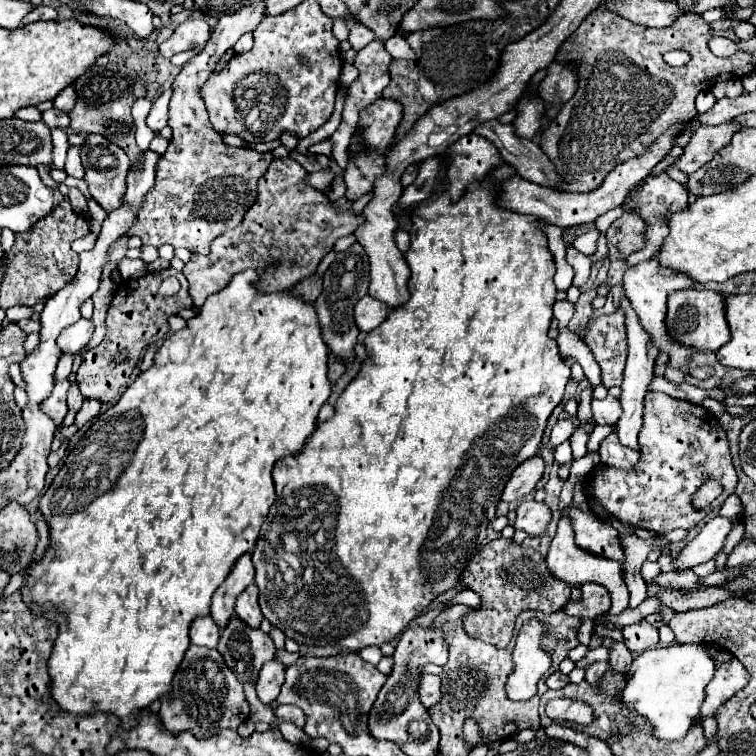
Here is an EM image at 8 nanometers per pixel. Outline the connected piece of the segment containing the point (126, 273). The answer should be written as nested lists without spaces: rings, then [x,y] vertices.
[[[123,258],[117,266],[123,280],[127,281],[133,278],[139,278],[141,274],[147,274],[147,264],[140,259]]]

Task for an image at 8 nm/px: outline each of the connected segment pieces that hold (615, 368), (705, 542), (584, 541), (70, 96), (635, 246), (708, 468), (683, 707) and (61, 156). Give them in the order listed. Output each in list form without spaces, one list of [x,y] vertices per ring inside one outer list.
[[[621,310],[613,312],[613,314],[605,314],[585,326],[581,326],[577,330],[579,338],[591,348],[595,360],[601,366],[603,372],[603,386],[611,388],[611,386],[621,386],[623,382],[623,370],[625,370],[625,360],[627,360],[627,334],[625,334],[625,324],[623,324],[625,316]]]
[[[723,516],[711,518],[701,528],[701,532],[693,540],[689,540],[685,544],[685,548],[679,552],[679,556],[671,562],[673,570],[677,570],[677,572],[691,570],[697,564],[703,564],[703,562],[709,562],[711,558],[715,558],[717,550],[723,548],[723,542],[729,532],[731,532],[731,520],[727,520]]]
[[[577,510],[577,518],[571,514],[573,530],[575,530],[575,544],[595,556],[611,558],[623,562],[623,550],[619,546],[619,532],[603,522],[591,510]]]
[[[67,86],[67,88],[61,90],[61,94],[55,98],[55,108],[63,110],[63,112],[69,112],[69,110],[73,110],[75,102],[77,102],[75,88],[73,88],[73,86]]]
[[[623,214],[609,226],[605,236],[611,244],[615,244],[621,250],[621,256],[627,258],[631,252],[639,250],[645,244],[645,238],[641,236],[643,230],[645,222],[641,222],[637,214]]]
[[[649,392],[645,396],[645,416],[643,416],[643,428],[639,432],[639,446],[641,446],[641,460],[635,470],[625,472],[625,470],[615,470],[611,466],[599,466],[587,476],[589,496],[597,498],[609,510],[609,514],[613,514],[623,524],[641,526],[641,528],[655,530],[655,532],[671,532],[675,528],[693,530],[711,512],[711,506],[707,506],[703,510],[695,510],[691,506],[693,494],[707,478],[705,474],[713,476],[723,486],[721,496],[715,500],[715,502],[721,502],[721,506],[735,492],[739,478],[731,464],[725,430],[719,426],[717,418],[713,414],[703,410],[703,406],[675,400],[663,392]]]
[[[671,644],[641,652],[627,672],[627,686],[621,700],[653,724],[659,740],[681,740],[699,720],[699,708],[705,698],[705,686],[711,682],[715,662],[697,644]]]
[[[60,128],[51,129],[51,136],[53,142],[53,165],[64,170],[67,151],[69,148],[68,135]]]

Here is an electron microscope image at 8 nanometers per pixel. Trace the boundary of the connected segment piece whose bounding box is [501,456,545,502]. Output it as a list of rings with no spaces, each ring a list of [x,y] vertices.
[[[533,456],[529,460],[525,460],[521,466],[515,468],[515,472],[511,474],[505,490],[503,490],[503,500],[505,502],[513,502],[513,500],[521,500],[523,496],[531,494],[537,486],[537,482],[543,476],[543,458],[541,456]]]

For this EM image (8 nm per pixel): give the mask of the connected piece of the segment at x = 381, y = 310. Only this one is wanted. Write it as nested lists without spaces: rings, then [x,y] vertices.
[[[363,296],[353,310],[353,318],[357,322],[357,328],[361,332],[371,332],[375,330],[385,318],[387,318],[389,308],[385,304],[381,304],[379,300],[371,298],[371,296]]]

